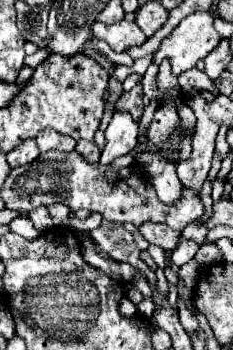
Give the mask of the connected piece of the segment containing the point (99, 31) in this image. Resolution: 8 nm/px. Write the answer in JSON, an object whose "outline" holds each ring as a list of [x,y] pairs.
{"outline":[[[121,20],[111,26],[95,22],[95,26],[91,26],[91,30],[97,38],[105,40],[115,52],[125,52],[133,46],[141,46],[147,40],[147,36],[141,32],[141,28],[129,20]]]}

